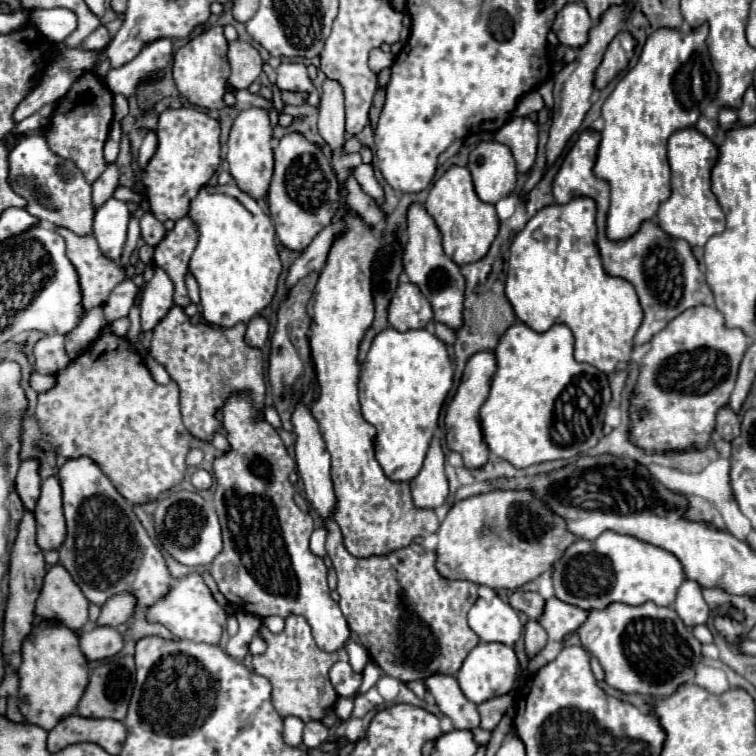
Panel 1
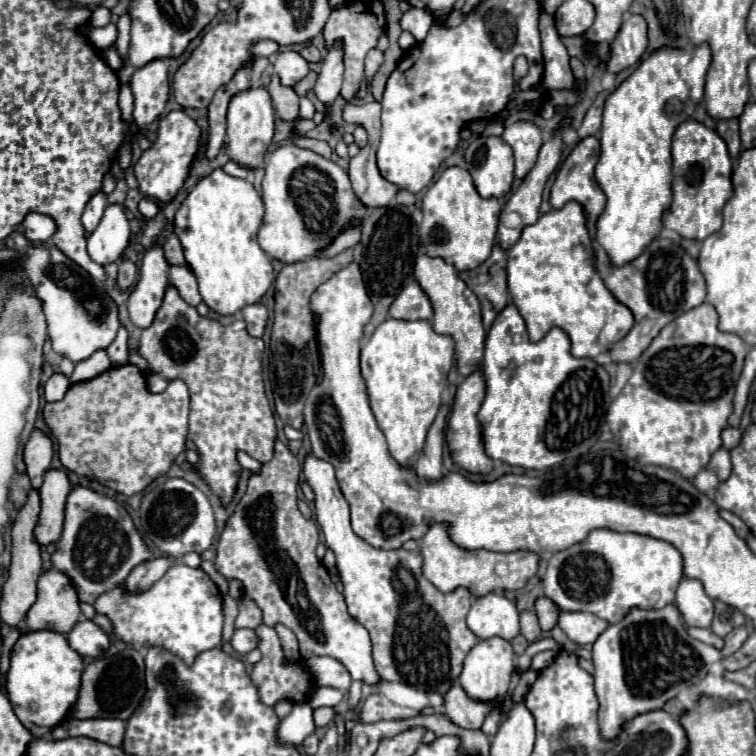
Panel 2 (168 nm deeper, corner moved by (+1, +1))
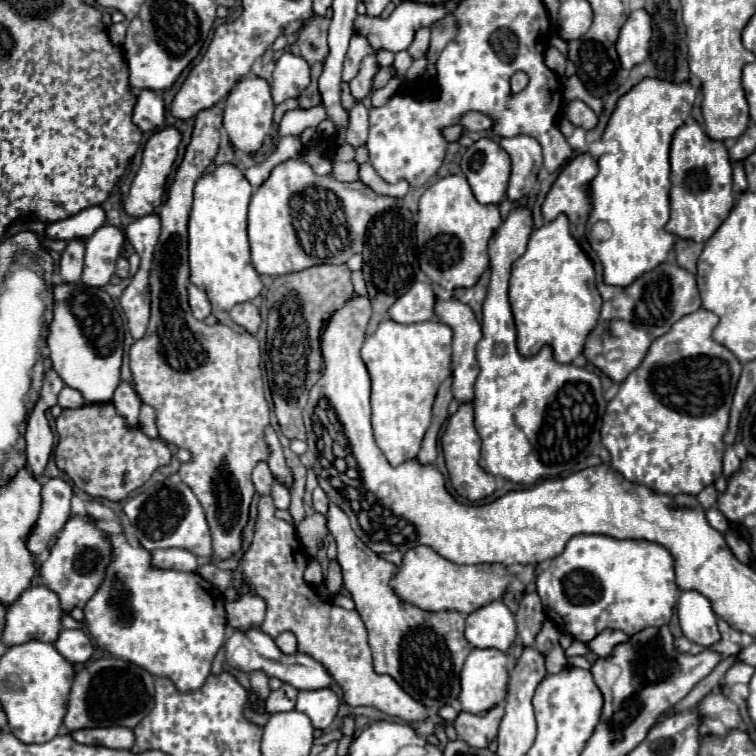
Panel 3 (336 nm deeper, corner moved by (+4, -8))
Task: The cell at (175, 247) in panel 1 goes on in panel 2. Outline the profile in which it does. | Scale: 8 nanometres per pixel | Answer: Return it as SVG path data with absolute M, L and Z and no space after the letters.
M171 265L169 267L169 281L179 291L183 301L187 301L193 307L197 307L201 303L201 295L199 295L199 289L197 289L197 279L195 279L195 275L189 267Z

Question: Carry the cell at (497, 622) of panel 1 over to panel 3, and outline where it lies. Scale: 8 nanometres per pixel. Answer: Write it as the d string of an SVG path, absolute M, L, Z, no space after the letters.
M494 600L494 602L478 608L476 612L466 616L466 640L474 648L496 648L496 650L506 652L516 640L514 614L508 610L508 606L502 600Z

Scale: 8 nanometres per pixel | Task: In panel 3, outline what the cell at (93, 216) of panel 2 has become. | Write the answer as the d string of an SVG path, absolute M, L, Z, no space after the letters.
M70 240L60 260L60 282L80 282L84 266L84 240Z

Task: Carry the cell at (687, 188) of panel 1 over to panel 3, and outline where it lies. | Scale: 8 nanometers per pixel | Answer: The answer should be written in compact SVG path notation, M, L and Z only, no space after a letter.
M694 120L682 124L672 140L670 148L670 164L672 164L672 188L670 188L670 220L666 230L680 236L690 238L694 242L706 242L714 230L722 224L722 218L730 214L734 206L732 192L732 166L726 160L724 142L712 140L706 136L702 126Z

